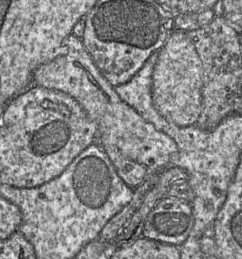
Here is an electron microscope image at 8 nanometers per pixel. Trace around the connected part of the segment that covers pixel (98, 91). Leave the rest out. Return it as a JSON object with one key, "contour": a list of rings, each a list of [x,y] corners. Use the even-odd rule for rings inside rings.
{"contour":[[[72,33],[64,39],[63,45],[68,46],[68,53],[40,65],[33,72],[33,85],[64,92],[82,106],[97,125],[96,140],[99,137],[100,147],[108,155],[117,174],[130,188],[135,189],[147,177],[158,174],[165,167],[169,167],[171,157],[178,151],[176,142],[167,134],[157,130],[153,124],[144,120],[135,109],[120,98],[115,88],[103,77],[95,65],[81,38]]]}

